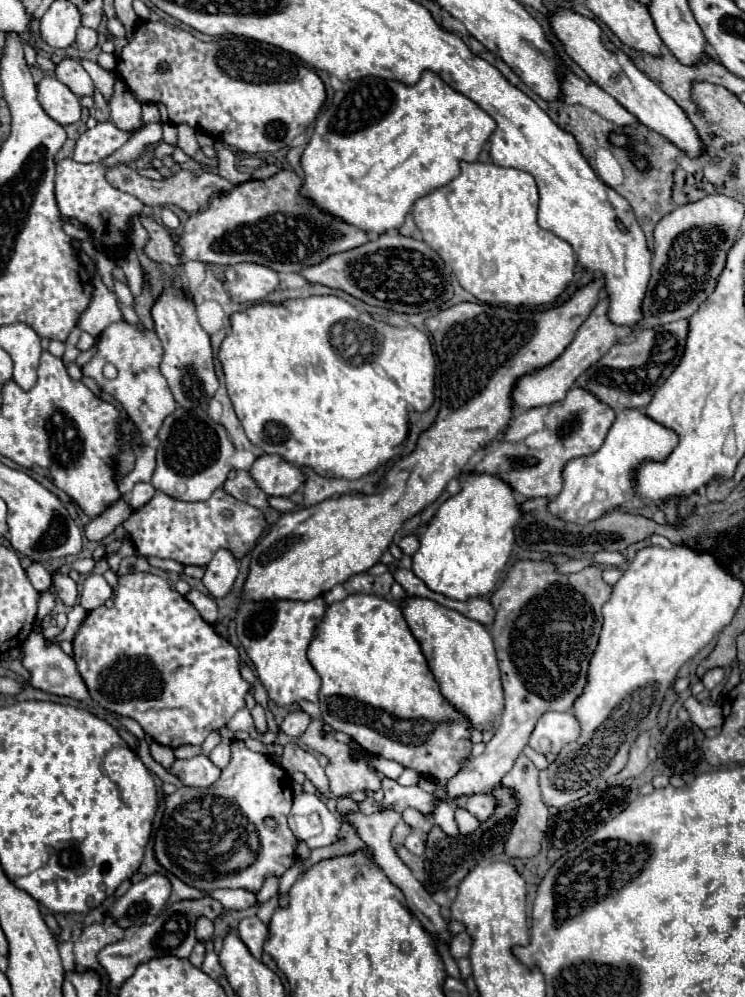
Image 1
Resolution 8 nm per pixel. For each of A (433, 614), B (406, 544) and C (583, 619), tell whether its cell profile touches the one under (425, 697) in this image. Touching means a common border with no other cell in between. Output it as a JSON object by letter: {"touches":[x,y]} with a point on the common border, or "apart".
{"A":{"touches":[430,668]},"B":"apart","C":{"touches":[454,776]}}

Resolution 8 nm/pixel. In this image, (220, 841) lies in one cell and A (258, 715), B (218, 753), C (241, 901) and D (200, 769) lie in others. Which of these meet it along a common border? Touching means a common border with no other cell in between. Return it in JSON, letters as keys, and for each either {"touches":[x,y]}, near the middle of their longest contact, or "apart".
{"A":"apart","B":{"touches":[230,757]},"C":{"touches":[233,888]},"D":{"touches":[204,787]}}

